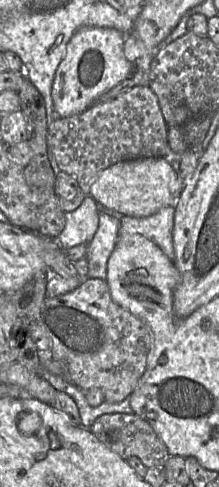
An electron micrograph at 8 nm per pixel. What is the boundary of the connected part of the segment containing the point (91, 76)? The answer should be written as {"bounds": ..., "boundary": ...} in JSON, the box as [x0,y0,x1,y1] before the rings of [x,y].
{"bounds":[52,27,134,117],"boundary":[[[83,27],[74,33],[67,44],[65,55],[56,69],[53,80],[52,98],[55,116],[69,117],[84,112],[106,91],[132,77],[134,64],[126,59],[123,52],[125,35],[116,29],[102,27]]]}

